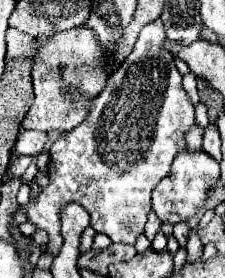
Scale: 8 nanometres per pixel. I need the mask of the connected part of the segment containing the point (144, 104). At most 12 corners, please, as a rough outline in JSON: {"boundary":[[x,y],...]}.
{"boundary":[[161,20],[145,24],[21,206],[61,250],[77,202],[135,244],[195,124]]}

